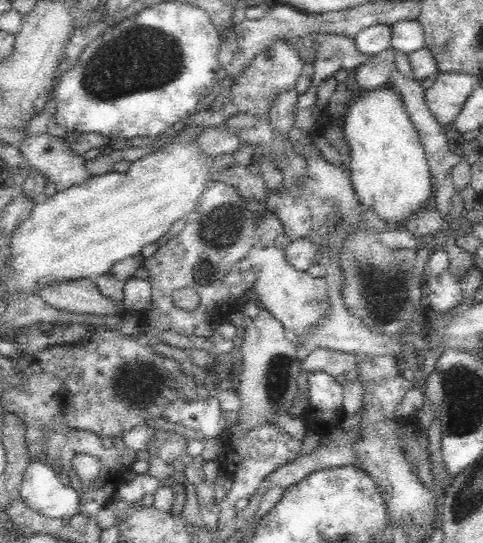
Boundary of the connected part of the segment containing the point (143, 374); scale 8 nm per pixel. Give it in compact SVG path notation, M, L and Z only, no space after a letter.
M89 326L87 338L81 338L79 344L51 346L39 350L33 356L33 362L37 362L43 368L43 372L61 378L63 386L67 388L67 408L63 410L63 414L69 422L69 428L93 432L101 440L123 436L125 432L131 432L133 428L147 424L149 420L161 420L167 406L173 400L179 400L177 380L183 374L179 362L175 358L157 354L151 344L141 344L137 336L127 336L121 330L103 330Z

